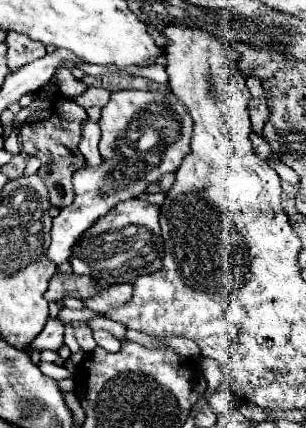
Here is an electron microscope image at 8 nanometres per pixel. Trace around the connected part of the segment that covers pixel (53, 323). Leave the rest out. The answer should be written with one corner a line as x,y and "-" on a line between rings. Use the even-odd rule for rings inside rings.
49,318
43,332
31,342
31,346
25,350
27,354
47,350
49,346
63,346
63,324
57,318

